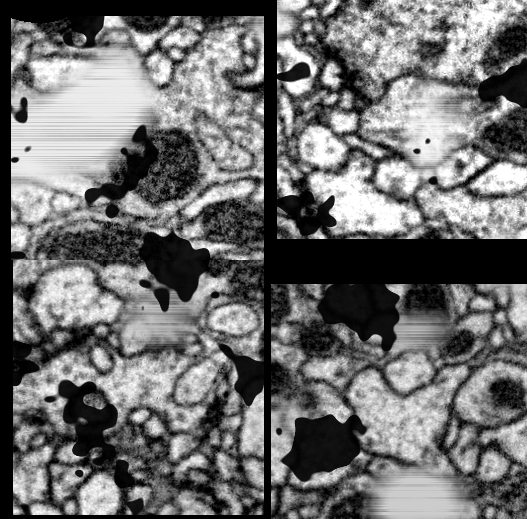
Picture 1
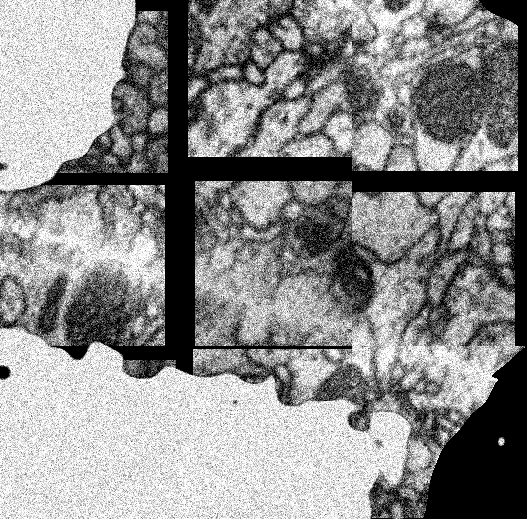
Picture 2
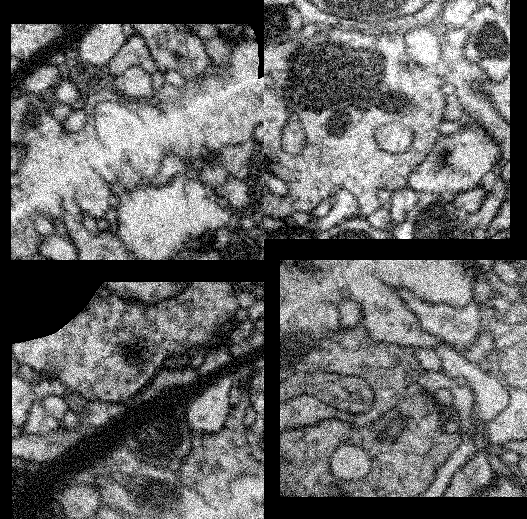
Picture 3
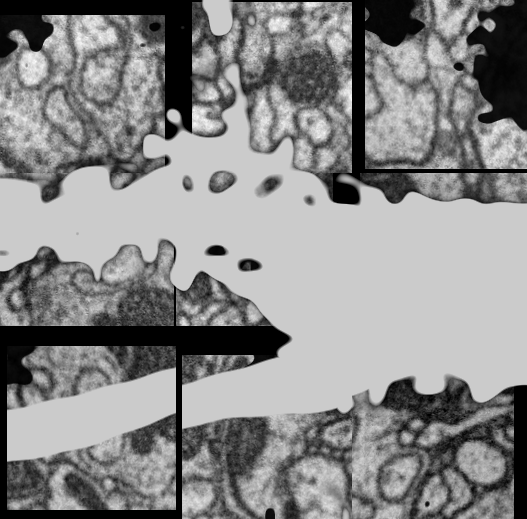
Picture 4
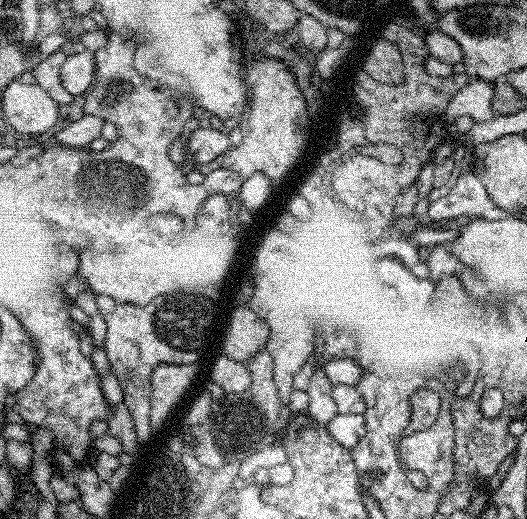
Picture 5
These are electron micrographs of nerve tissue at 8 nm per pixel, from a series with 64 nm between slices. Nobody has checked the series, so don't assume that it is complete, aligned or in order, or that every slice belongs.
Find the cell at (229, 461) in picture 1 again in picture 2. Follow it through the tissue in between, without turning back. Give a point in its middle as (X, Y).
(433, 371)

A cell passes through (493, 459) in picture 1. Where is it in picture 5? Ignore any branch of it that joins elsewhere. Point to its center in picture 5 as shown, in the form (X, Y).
(97, 498)

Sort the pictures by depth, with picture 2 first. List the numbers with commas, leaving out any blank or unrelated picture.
2, 5, 4, 3, 1

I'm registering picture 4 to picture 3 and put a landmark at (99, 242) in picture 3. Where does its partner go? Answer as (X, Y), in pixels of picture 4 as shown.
(301, 434)

